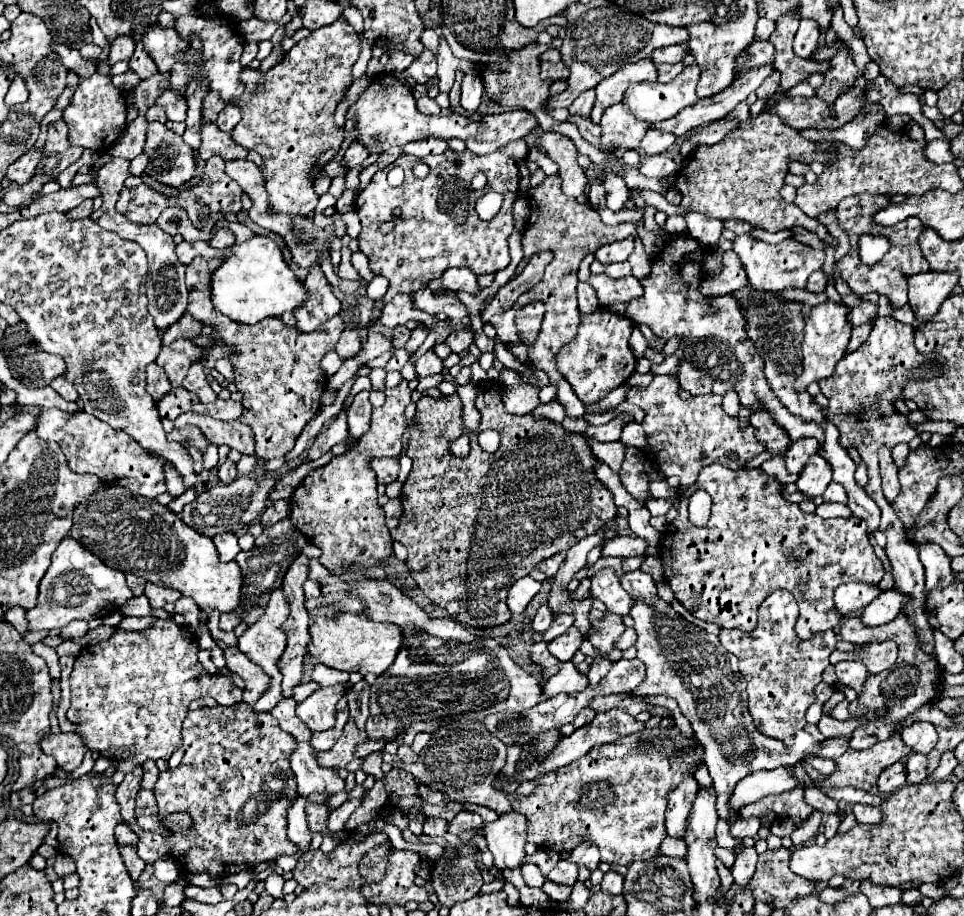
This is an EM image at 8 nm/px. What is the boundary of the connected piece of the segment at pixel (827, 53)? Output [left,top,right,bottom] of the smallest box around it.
[812,47,860,109]

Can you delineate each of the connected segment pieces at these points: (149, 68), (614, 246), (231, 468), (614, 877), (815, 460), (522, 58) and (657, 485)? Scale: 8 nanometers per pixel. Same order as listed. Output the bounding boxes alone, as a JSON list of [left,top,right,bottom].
[[130,43,158,79],[594,237,634,263],[218,461,236,483],[600,871,622,895],[796,453,832,497],[482,45,550,113],[650,479,680,499]]

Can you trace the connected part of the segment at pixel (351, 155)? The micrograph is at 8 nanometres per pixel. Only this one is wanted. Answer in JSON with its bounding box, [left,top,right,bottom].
[344,141,368,169]

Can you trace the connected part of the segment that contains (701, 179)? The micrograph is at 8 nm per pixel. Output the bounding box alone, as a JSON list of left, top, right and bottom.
[674,111,838,245]

